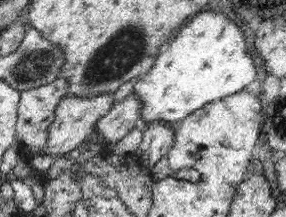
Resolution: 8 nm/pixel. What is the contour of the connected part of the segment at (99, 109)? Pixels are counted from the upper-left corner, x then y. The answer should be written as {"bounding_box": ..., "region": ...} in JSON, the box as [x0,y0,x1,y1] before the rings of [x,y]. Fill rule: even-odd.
{"bounding_box":[42,91,116,155],"region":[[[105,91],[101,95],[89,95],[89,97],[65,95],[57,107],[56,119],[49,131],[48,147],[42,155],[67,154],[90,138],[96,132],[97,123],[103,120],[116,105],[115,94],[114,91]]]}

